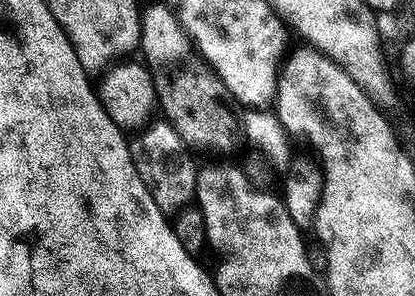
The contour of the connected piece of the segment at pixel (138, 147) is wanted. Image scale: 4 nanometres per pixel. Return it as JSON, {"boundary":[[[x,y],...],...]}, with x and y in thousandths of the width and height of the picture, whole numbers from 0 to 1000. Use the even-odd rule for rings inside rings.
{"boundary":[[[373,405],[318,466],[325,466],[311,480],[318,551],[330,568],[335,608],[354,625],[354,645],[369,662],[373,696],[388,703],[402,730],[419,730],[434,709],[458,699],[472,679],[475,557],[460,537],[463,510],[441,483],[419,422],[400,405]]]}

